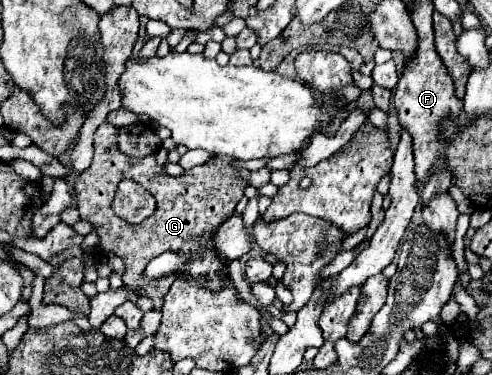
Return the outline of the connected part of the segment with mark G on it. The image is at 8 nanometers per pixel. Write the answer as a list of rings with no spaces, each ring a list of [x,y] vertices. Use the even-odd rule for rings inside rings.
[[[108,122],[98,126],[94,132],[94,160],[86,172],[76,176],[72,190],[76,196],[76,206],[80,212],[80,218],[90,222],[94,232],[98,234],[98,252],[104,250],[110,254],[116,254],[124,260],[126,270],[124,272],[124,286],[138,292],[138,296],[146,296],[154,302],[154,310],[162,308],[164,294],[168,292],[168,286],[182,276],[192,276],[194,280],[200,280],[202,286],[216,292],[222,286],[222,276],[228,274],[228,262],[220,256],[216,256],[208,244],[208,240],[214,236],[218,226],[226,222],[232,214],[240,198],[244,196],[246,182],[240,182],[236,178],[234,166],[228,162],[230,158],[210,158],[206,164],[200,164],[192,170],[186,170],[186,174],[174,178],[164,172],[162,166],[158,166],[156,156],[148,158],[128,158],[120,154],[116,148],[116,128]],[[120,180],[134,180],[142,182],[142,186],[156,198],[156,210],[150,218],[138,226],[132,226],[112,212],[111,203],[114,199]],[[164,252],[178,252],[178,254],[192,254],[192,262],[188,268],[184,268],[178,274],[172,274],[162,280],[146,280],[142,276],[142,270],[146,264],[164,254]]]

